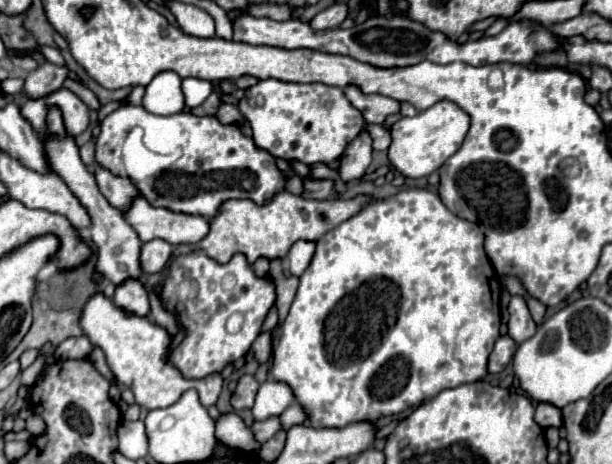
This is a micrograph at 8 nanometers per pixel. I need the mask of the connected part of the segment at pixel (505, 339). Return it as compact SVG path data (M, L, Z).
M502 335L502 337L496 341L496 345L494 345L492 353L490 353L488 371L490 371L490 373L500 373L500 371L504 371L504 367L506 367L506 365L510 363L510 359L512 359L516 347L518 347L518 345L516 345L516 341L514 341L510 335Z

